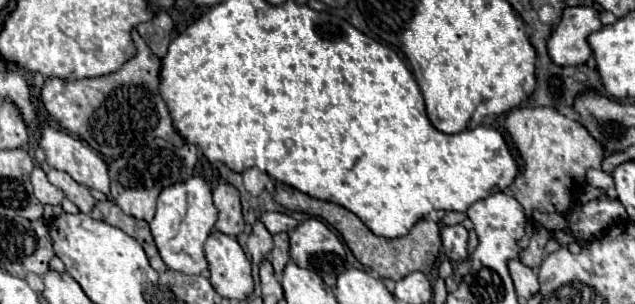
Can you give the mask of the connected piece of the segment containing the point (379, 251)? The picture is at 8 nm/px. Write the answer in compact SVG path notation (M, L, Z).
M276 182L276 192L274 192L274 200L278 204L282 204L284 208L288 210L298 210L298 212L306 212L310 216L320 216L324 222L328 222L330 226L334 226L344 242L348 244L348 248L352 250L352 254L356 256L356 260L366 266L366 268L372 268L374 272L378 272L378 276L382 278L392 278L392 280L402 280L404 276L412 274L412 272L424 272L428 274L436 260L438 260L438 254L440 254L440 246L442 246L442 240L440 240L440 228L436 222L424 218L420 222L416 222L416 226L410 230L410 234L402 236L402 238L380 238L376 234L372 234L364 222L352 214L350 210L338 206L338 204L332 204L332 202L324 202L324 200L318 200L318 198L312 198L312 196L306 196L304 192L298 192L296 188L288 186L288 184L282 184L282 182Z

